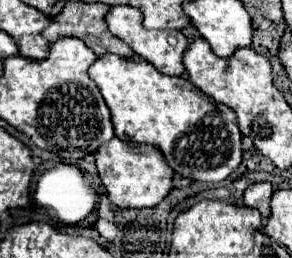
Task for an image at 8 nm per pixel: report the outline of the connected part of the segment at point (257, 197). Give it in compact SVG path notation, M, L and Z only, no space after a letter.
M253 182L247 186L243 200L247 206L257 208L263 218L269 218L269 200L271 200L273 184L271 182Z

